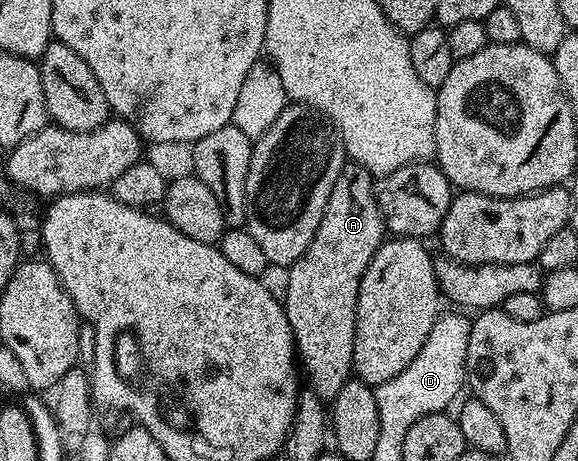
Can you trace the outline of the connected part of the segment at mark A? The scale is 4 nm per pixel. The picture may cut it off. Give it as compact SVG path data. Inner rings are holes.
M352 161L344 168L344 172L338 177L338 181L334 181L334 189L330 189L330 201L326 201L326 213L322 217L322 221L318 225L318 229L314 233L314 237L310 241L310 245L306 249L306 253L301 259L296 260L292 264L288 275L288 296L283 296L284 312L290 321L290 329L292 330L292 338L296 341L296 354L298 356L299 366L302 368L302 375L308 378L308 387L310 391L323 401L331 401L335 395L342 389L342 385L347 383L353 374L352 358L354 357L354 337L356 336L356 306L358 305L358 293L360 292L360 282L366 273L366 269L370 265L370 261L374 257L374 253L385 242L386 228L384 226L384 216L380 214L380 206L376 200L376 189L374 186L374 177L359 163Z

